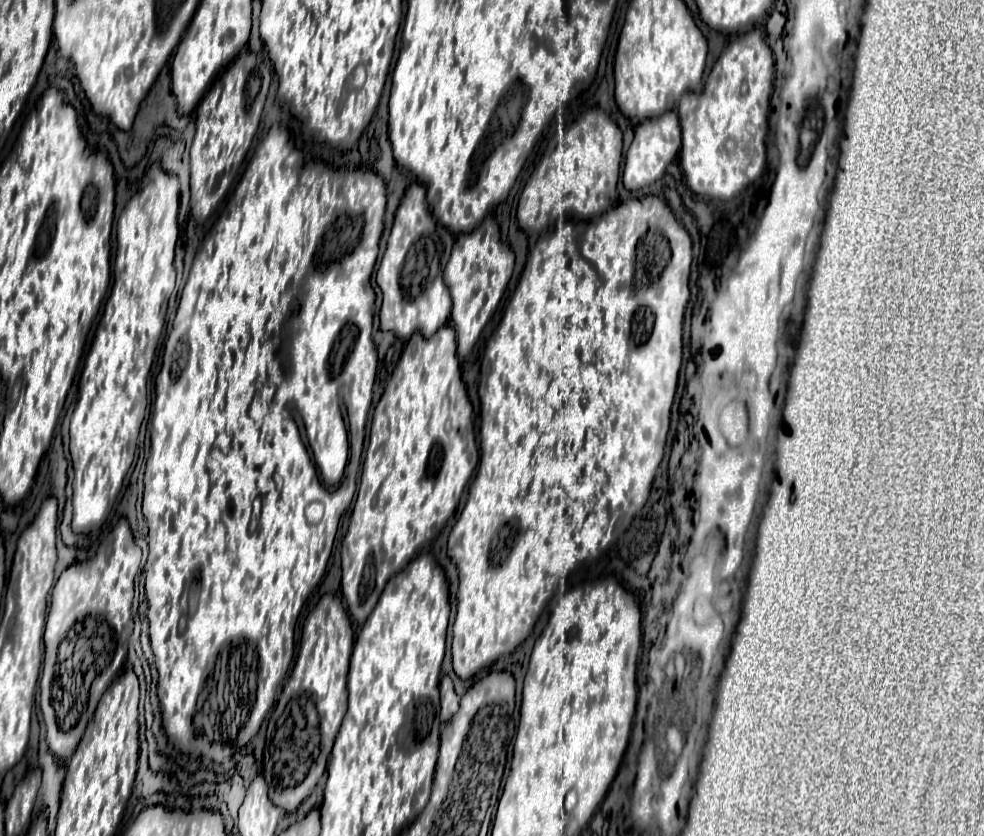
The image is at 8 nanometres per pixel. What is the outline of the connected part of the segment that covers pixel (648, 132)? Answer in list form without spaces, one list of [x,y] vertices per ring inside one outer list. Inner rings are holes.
[[[668,111],[668,115],[660,115],[660,119],[648,119],[648,123],[638,123],[634,131],[634,141],[630,143],[624,161],[622,181],[626,189],[640,189],[658,181],[664,175],[668,163],[674,161],[678,149],[680,149],[680,123],[674,111]]]

